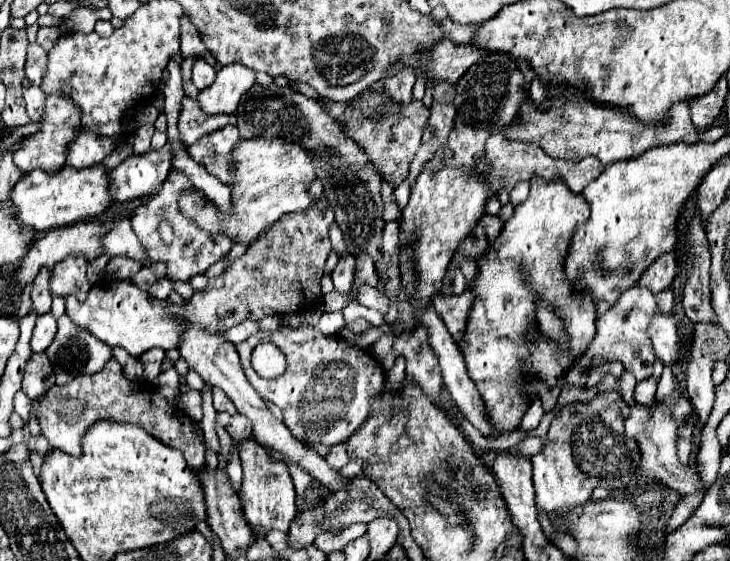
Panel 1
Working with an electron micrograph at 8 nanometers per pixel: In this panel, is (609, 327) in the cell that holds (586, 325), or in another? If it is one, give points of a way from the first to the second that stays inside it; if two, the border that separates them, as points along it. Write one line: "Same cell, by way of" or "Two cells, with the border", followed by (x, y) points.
Two cells, with the border (585, 353), (590, 348), (592, 341), (595, 339), (595, 336), (597, 336), (598, 317)

